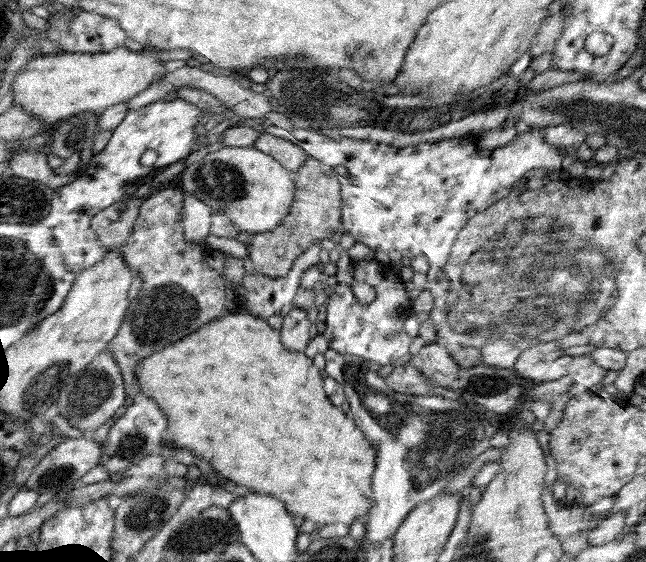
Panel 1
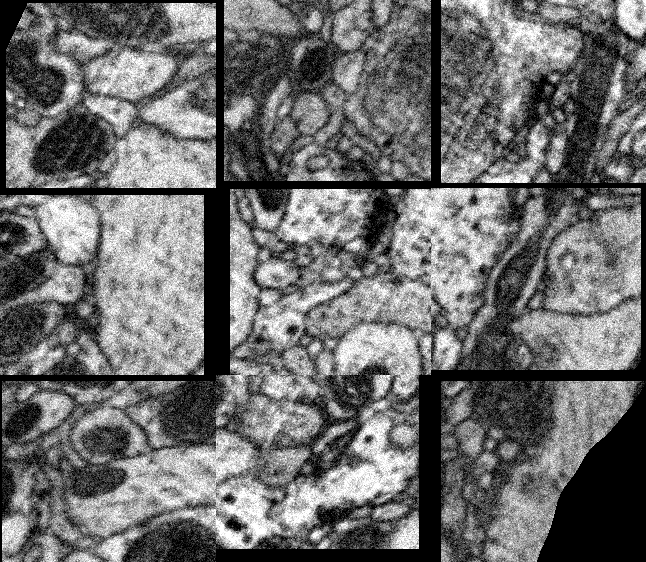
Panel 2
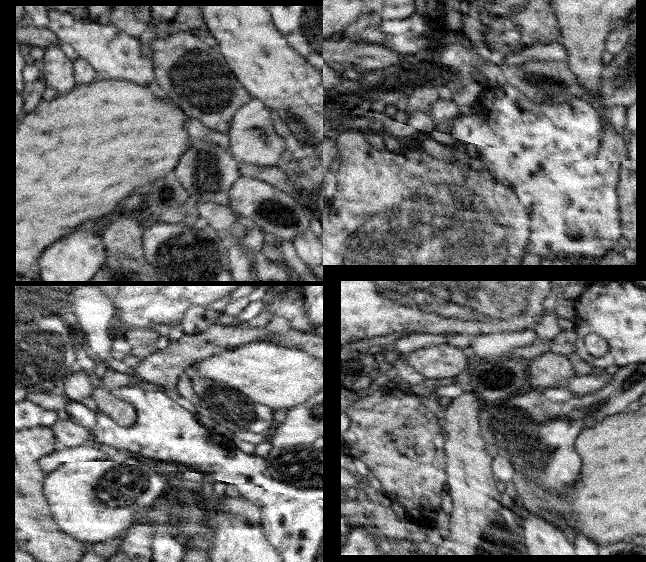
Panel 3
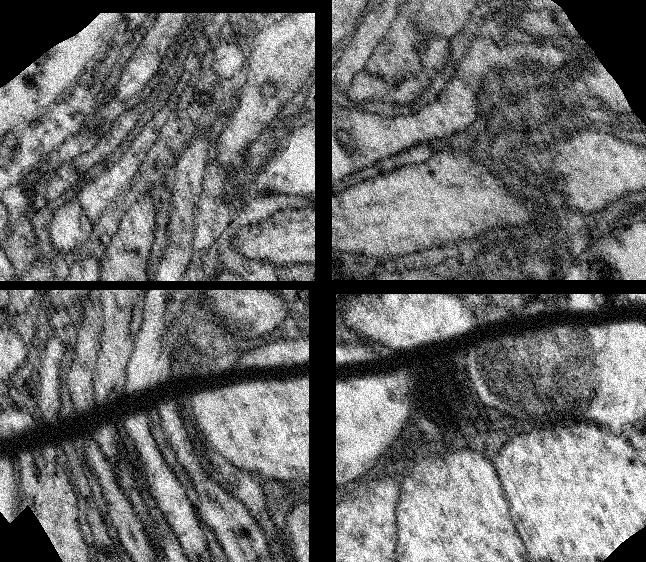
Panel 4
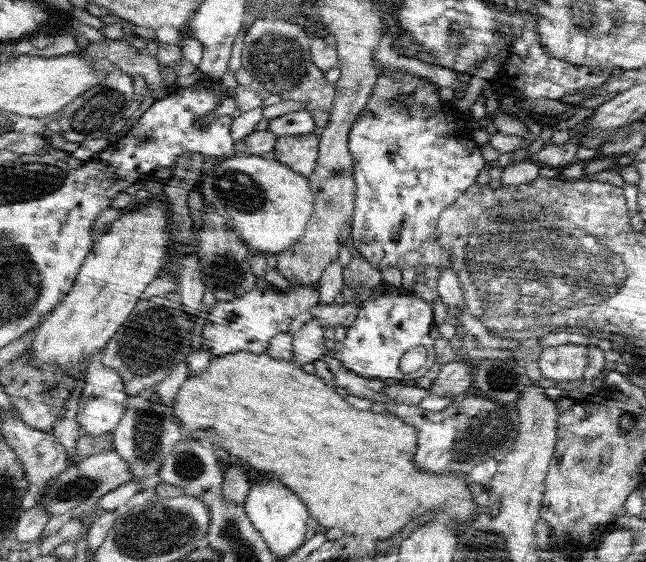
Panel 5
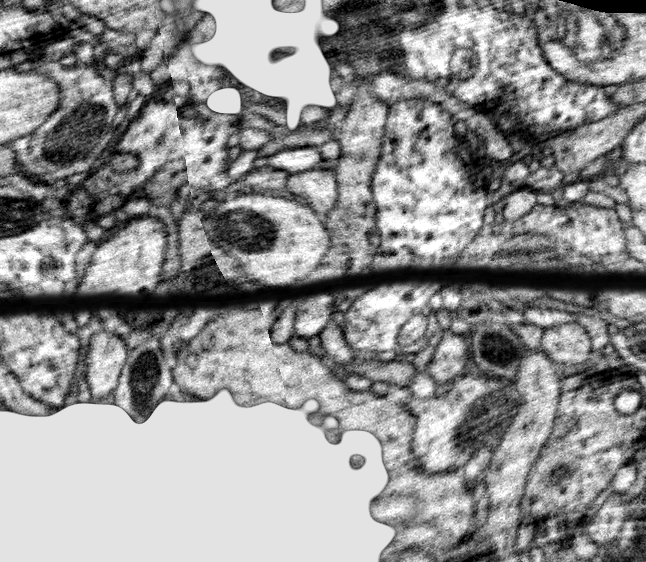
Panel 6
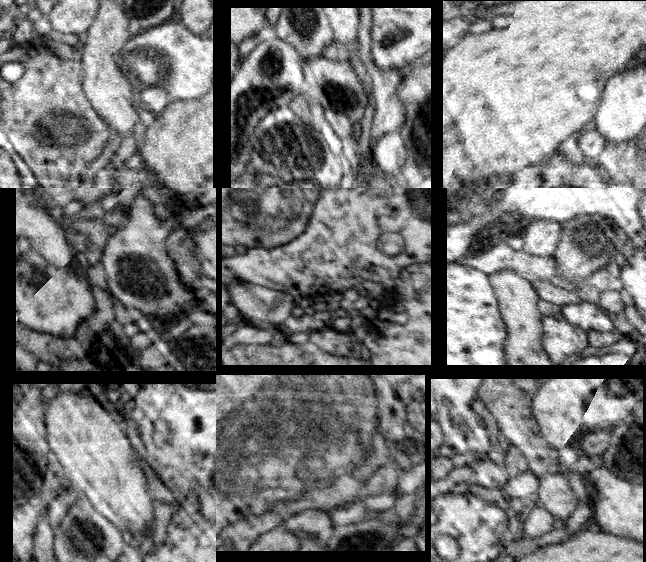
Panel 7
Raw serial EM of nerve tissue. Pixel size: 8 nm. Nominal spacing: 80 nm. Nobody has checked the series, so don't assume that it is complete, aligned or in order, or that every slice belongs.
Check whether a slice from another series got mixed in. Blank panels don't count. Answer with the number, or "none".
4

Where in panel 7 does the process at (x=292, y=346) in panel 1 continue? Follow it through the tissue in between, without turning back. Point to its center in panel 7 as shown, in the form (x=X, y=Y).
(x=554, y=493)

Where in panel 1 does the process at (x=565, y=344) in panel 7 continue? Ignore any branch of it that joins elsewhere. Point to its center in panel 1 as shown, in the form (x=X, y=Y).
(x=289, y=155)

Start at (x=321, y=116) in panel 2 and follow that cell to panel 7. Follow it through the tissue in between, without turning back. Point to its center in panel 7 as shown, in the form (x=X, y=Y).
(x=196, y=9)

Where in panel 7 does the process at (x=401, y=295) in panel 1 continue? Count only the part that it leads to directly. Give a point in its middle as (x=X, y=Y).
(x=478, y=525)

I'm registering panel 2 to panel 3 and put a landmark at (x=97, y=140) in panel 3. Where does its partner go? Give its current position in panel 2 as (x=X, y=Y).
(x=175, y=299)

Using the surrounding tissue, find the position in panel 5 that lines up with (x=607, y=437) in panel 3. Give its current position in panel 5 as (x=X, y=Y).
(x=386, y=438)

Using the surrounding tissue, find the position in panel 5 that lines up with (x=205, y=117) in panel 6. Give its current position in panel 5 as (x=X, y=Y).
(x=213, y=81)

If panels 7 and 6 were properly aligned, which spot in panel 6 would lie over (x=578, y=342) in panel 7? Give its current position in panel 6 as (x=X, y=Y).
(x=303, y=184)

